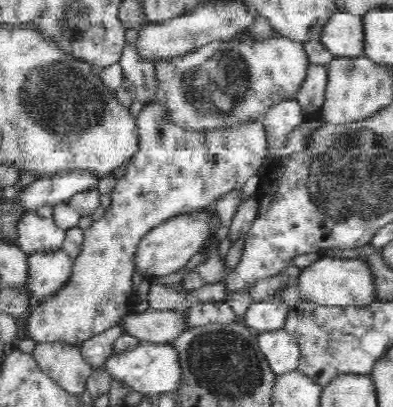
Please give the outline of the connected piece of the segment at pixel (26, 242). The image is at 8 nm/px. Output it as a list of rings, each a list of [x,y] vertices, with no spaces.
[[[27,211],[16,228],[16,243],[28,255],[47,254],[62,250],[66,229],[59,228],[53,217],[43,218],[35,211]]]

